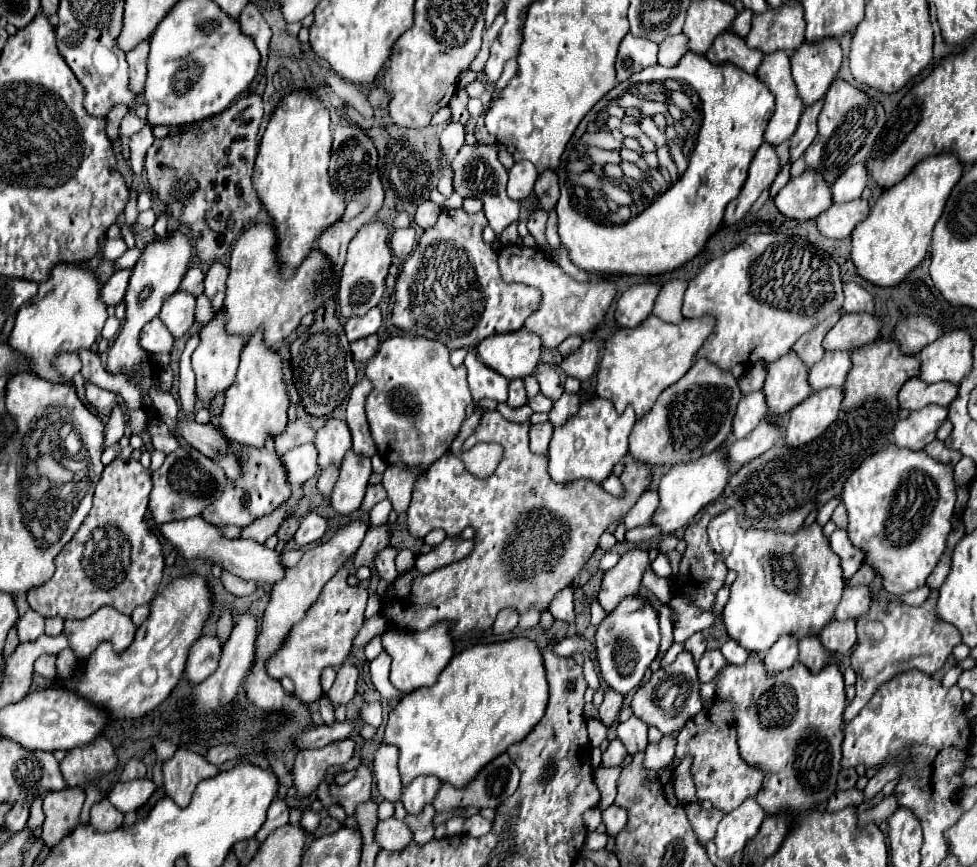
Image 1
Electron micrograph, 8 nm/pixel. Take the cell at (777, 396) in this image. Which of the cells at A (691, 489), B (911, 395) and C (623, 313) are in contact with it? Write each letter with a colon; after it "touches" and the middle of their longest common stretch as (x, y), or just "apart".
A: apart
B: apart
C: apart

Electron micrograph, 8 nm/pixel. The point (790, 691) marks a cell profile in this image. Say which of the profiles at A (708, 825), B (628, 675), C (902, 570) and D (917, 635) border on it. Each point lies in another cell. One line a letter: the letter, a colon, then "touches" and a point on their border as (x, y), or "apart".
A: apart
B: apart
C: apart
D: touches (843, 714)

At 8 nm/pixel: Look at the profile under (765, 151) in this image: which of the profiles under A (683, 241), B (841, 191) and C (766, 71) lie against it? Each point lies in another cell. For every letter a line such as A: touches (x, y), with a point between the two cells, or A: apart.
A: touches (748, 169)
B: apart
C: touches (769, 143)

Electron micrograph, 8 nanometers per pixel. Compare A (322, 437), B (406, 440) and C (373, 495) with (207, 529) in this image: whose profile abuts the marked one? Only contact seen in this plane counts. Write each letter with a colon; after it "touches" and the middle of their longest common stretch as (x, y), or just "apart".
A: apart
B: apart
C: apart

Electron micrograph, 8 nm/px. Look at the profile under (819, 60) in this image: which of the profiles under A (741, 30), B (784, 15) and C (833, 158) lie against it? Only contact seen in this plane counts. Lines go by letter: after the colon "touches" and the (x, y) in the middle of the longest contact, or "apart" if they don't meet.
A: apart
B: touches (798, 48)
C: touches (828, 88)

